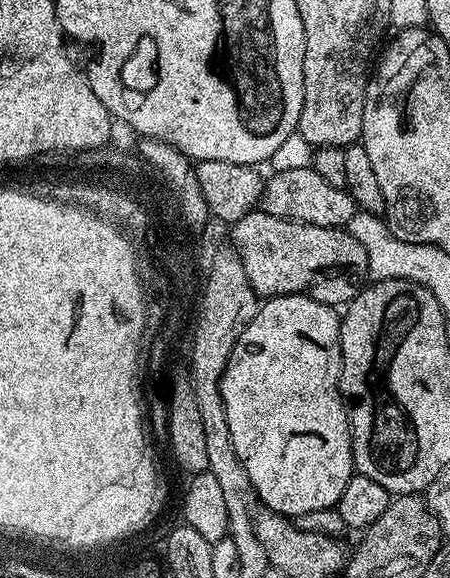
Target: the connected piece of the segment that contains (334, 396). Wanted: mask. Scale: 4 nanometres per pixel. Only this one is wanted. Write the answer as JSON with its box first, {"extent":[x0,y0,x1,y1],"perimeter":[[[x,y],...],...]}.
{"extent":[220,293,355,516],"perimeter":[[[309,293],[285,294],[265,299],[259,305],[256,316],[244,332],[240,332],[240,340],[232,348],[232,356],[224,368],[224,376],[220,380],[220,396],[224,400],[224,412],[228,412],[228,432],[232,436],[232,448],[236,448],[236,456],[240,456],[240,464],[244,464],[244,472],[248,472],[248,480],[252,480],[252,488],[257,501],[265,509],[274,510],[287,516],[314,516],[317,510],[337,507],[340,492],[344,492],[344,484],[355,474],[354,447],[350,436],[350,419],[348,406],[338,389],[338,377],[342,371],[342,345],[340,344],[340,314],[333,305],[318,302]]]}

